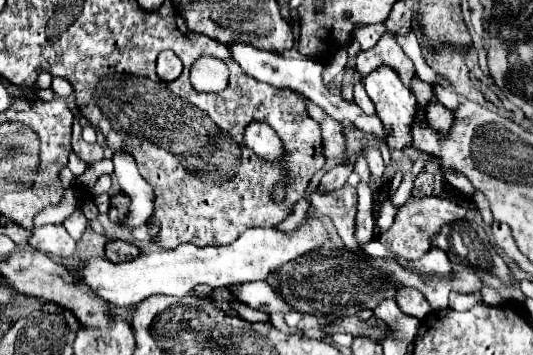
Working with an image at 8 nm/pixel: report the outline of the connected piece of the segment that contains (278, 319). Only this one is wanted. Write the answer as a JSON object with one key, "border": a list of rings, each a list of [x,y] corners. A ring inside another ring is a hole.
{"border":[[[267,313],[269,320],[274,323],[274,326],[287,333],[287,334],[299,334],[300,336],[304,335],[304,332],[301,331],[298,327],[290,328],[285,323],[284,316],[281,313]]]}

